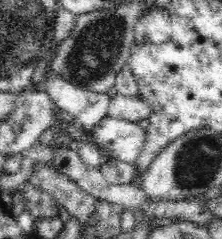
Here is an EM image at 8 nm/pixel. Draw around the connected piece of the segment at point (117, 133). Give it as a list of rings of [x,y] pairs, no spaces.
[[[104,117],[91,133],[114,160],[133,163],[142,152],[146,136],[145,129],[137,123],[116,117]]]

